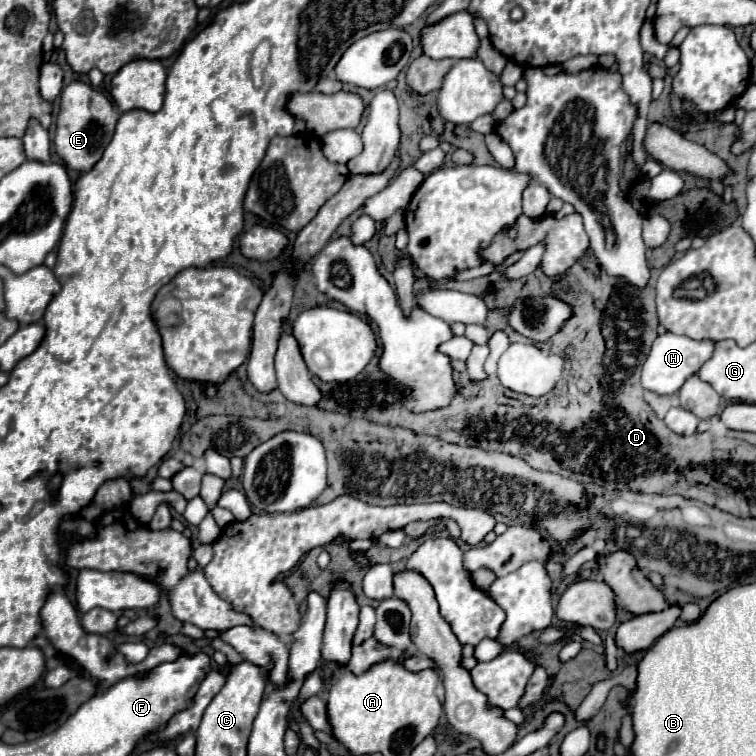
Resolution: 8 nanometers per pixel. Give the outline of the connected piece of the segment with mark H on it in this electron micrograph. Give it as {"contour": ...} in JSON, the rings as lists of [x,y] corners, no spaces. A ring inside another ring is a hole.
{"contour":[[[673,332],[659,334],[643,364],[643,376],[641,376],[643,388],[657,394],[675,394],[683,386],[687,376],[699,372],[703,362],[711,358],[713,350],[715,350],[713,340],[691,340],[689,336],[677,336]]]}

